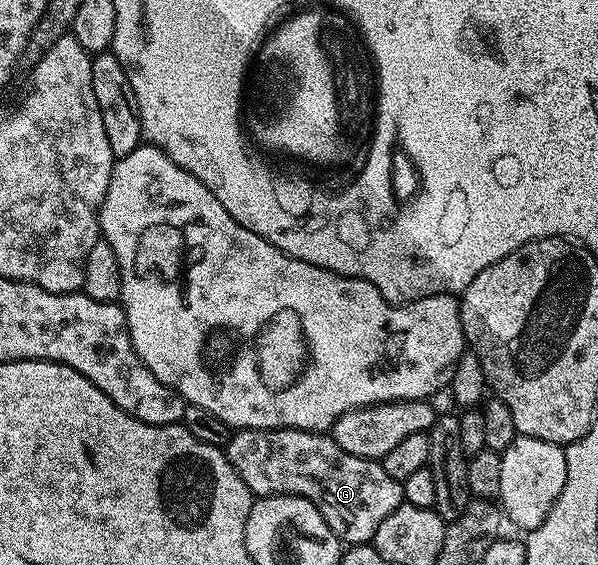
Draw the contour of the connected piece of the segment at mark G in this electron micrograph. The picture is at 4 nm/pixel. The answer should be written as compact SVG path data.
M297 428L236 430L227 441L225 453L252 495L268 498L271 494L296 494L308 498L347 546L370 543L381 528L381 520L404 503L403 483L385 472L382 461L349 456L345 448L337 448L327 432Z

